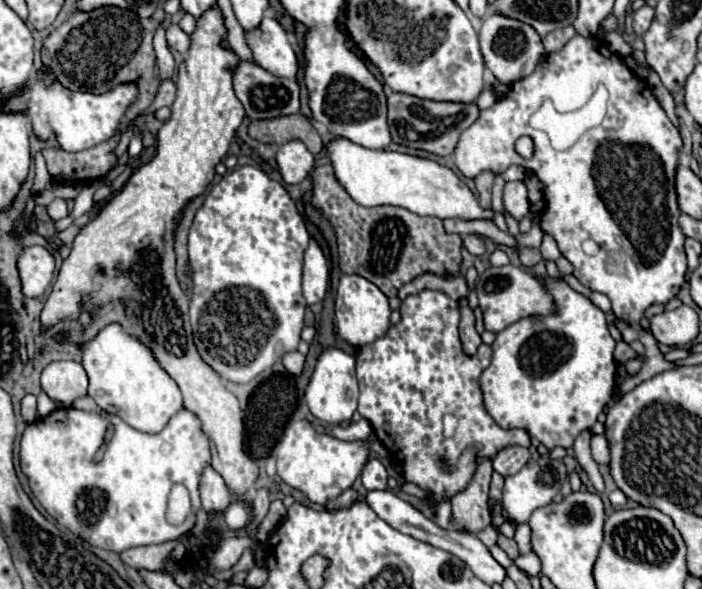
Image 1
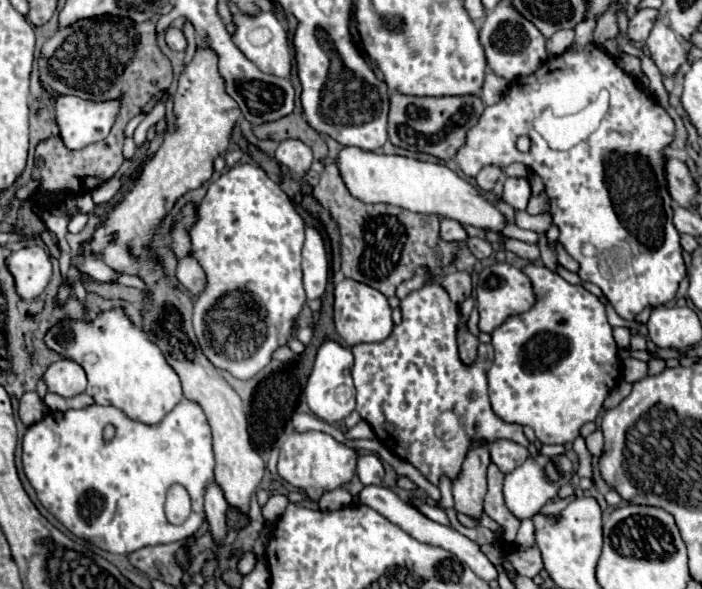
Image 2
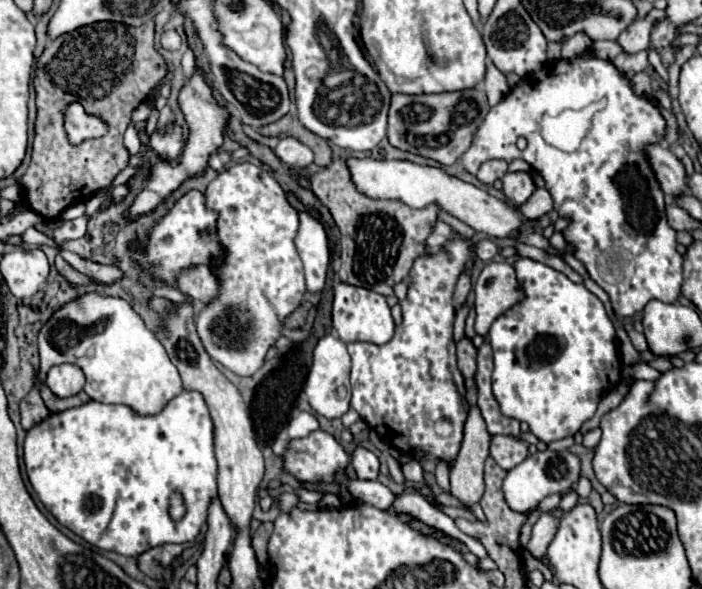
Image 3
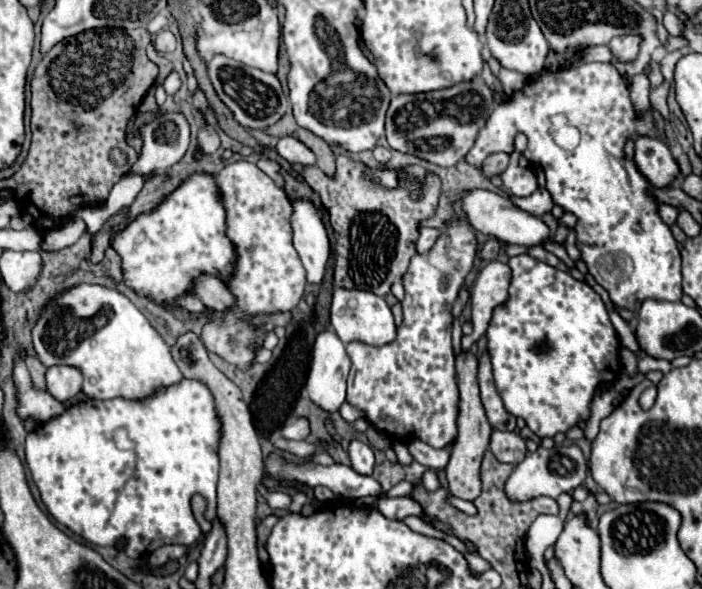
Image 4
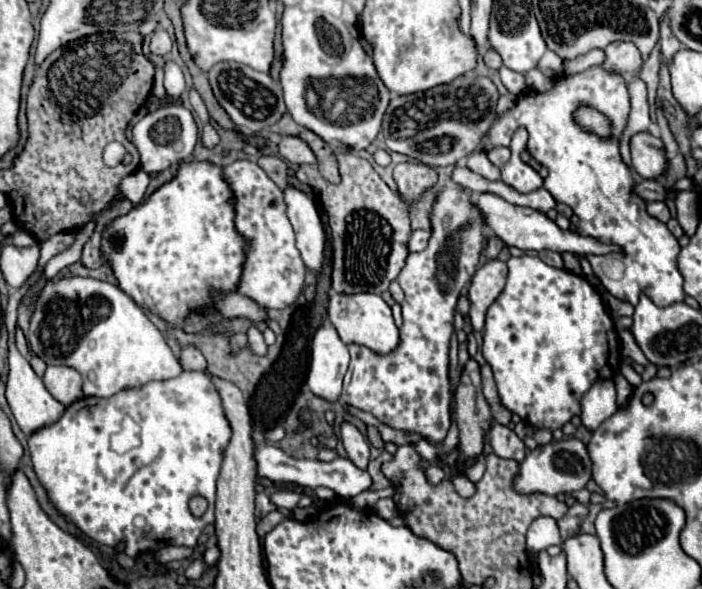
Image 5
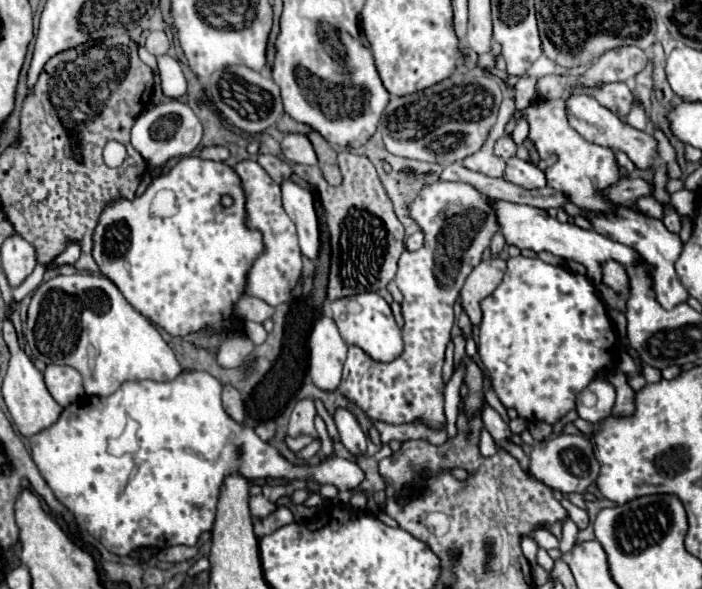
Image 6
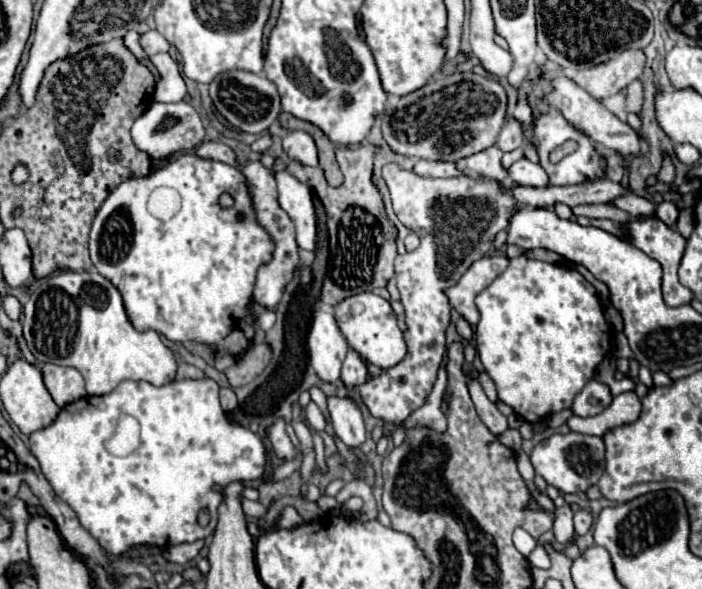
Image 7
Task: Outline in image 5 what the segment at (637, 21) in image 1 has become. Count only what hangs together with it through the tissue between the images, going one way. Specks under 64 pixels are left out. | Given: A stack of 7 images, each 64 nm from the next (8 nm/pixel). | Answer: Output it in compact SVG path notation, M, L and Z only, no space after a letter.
M614 42L610 46L604 48L604 62L602 68L606 72L618 74L618 76L626 76L626 74L634 74L640 70L642 66L642 54L640 50L630 44L630 42Z

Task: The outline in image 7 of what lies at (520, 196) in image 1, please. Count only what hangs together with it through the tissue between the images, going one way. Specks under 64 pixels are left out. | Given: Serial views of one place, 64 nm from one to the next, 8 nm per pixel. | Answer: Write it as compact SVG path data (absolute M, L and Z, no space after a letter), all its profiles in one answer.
M526 158L518 160L516 164L512 164L508 174L510 174L510 178L514 182L518 182L522 186L538 186L538 188L548 186L548 174L546 174L546 170L540 164L530 162Z

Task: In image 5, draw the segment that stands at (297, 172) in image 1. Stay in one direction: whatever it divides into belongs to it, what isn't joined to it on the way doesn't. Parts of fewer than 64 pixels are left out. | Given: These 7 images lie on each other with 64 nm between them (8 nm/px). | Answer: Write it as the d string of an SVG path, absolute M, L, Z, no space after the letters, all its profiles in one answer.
M284 136L282 142L278 144L278 150L280 150L280 156L284 160L288 160L288 162L294 162L294 164L316 164L314 152L298 136Z

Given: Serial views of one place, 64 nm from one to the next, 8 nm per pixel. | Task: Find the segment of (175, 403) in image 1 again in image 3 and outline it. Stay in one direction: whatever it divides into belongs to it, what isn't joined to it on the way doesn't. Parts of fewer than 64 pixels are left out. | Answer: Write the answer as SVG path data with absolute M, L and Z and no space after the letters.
M86 292L76 300L62 304L50 320L38 332L38 352L40 352L40 370L46 370L56 364L76 364L82 368L86 376L84 392L96 402L110 402L110 404L128 404L138 414L156 414L166 406L174 394L182 392L182 380L176 366L170 362L162 342L156 338L152 330L146 328L144 320L134 312L134 308L114 296L104 296L98 292Z

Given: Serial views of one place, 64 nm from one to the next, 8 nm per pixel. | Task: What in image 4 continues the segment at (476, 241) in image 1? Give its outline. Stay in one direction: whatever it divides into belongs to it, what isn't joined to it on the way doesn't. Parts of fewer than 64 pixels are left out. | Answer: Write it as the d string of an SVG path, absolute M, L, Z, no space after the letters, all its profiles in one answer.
M490 238L490 240L482 246L480 256L482 256L484 260L494 260L496 254L498 254L498 250L500 250L500 242L498 242L496 238Z

